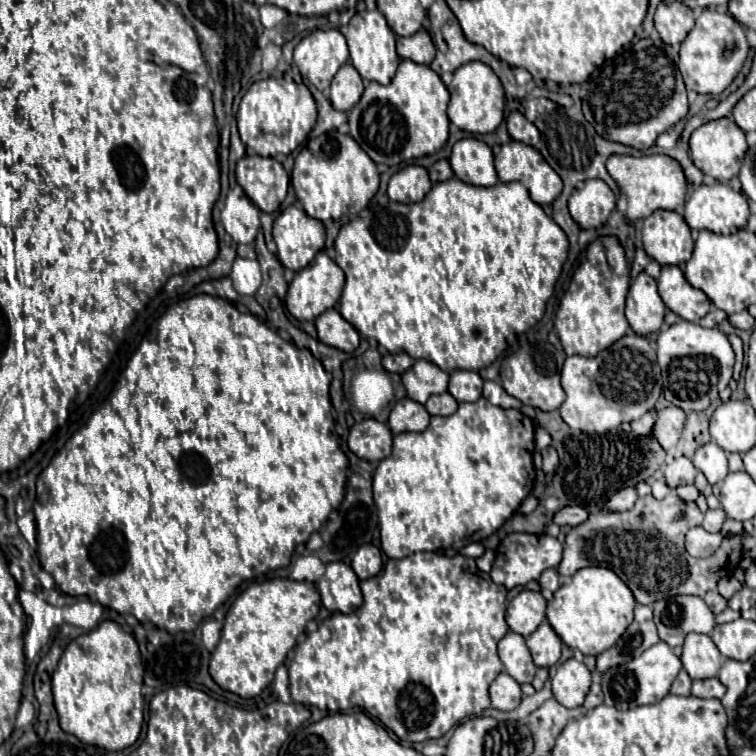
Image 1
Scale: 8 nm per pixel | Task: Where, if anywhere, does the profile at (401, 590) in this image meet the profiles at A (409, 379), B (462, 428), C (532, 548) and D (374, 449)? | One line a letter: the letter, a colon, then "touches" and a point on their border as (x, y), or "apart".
A: apart
B: touches (414, 553)
C: touches (498, 583)
D: apart

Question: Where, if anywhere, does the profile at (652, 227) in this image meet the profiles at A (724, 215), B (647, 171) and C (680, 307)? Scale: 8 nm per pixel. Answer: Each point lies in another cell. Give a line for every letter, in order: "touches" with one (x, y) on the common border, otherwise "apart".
A: touches (686, 222)
B: touches (659, 209)
C: touches (672, 264)

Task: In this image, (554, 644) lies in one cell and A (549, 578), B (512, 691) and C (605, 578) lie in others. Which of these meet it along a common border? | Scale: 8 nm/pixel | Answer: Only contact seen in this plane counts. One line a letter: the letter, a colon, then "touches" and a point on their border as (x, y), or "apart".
A: apart
B: apart
C: touches (555, 632)

